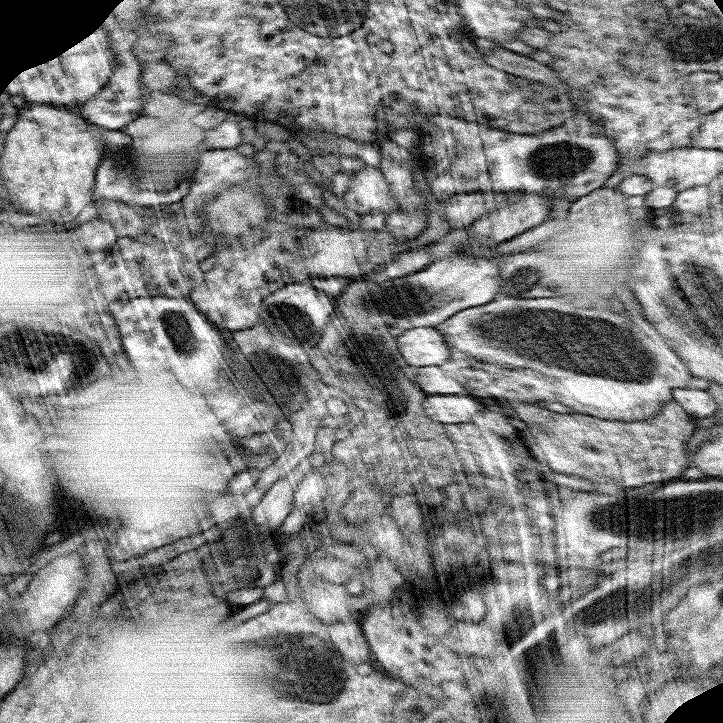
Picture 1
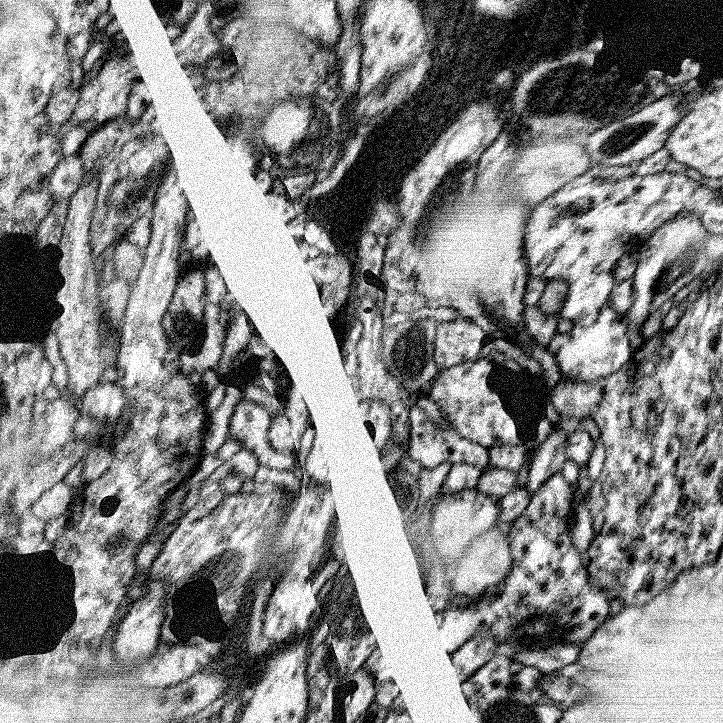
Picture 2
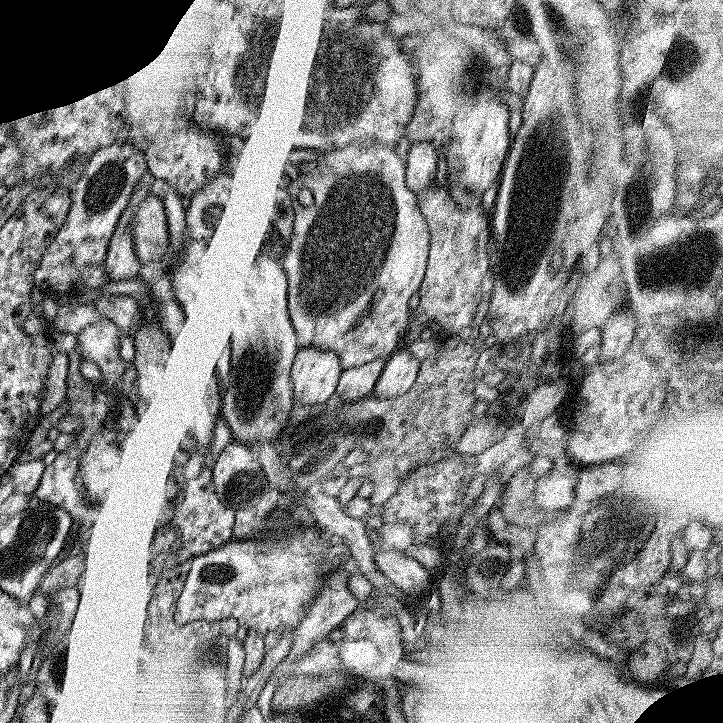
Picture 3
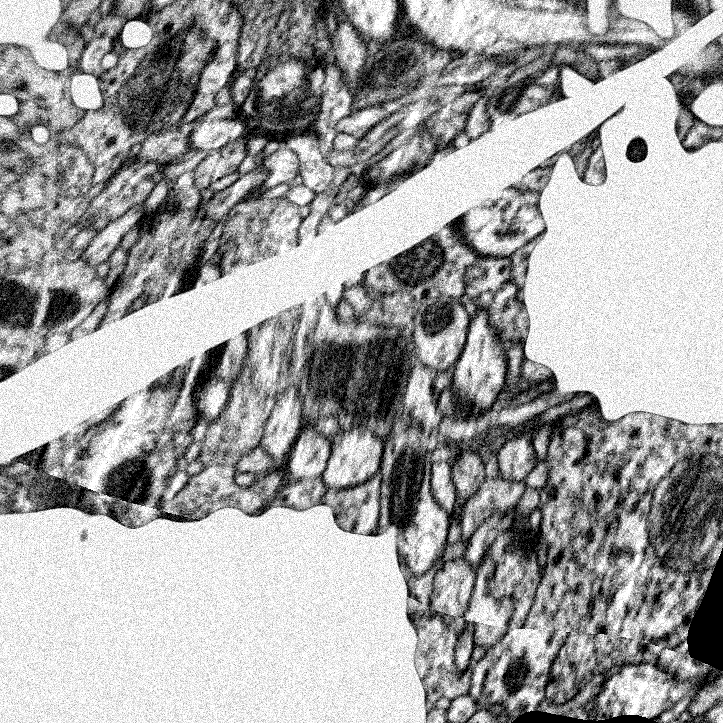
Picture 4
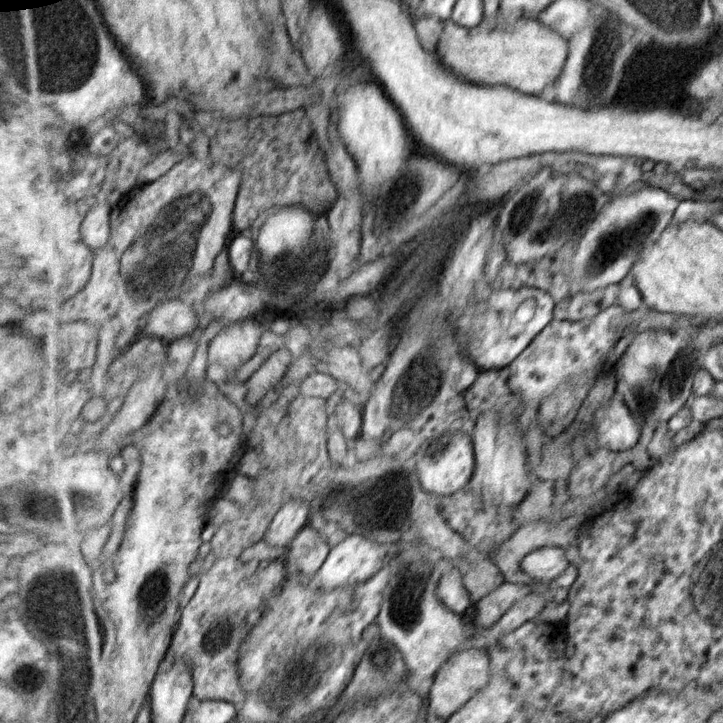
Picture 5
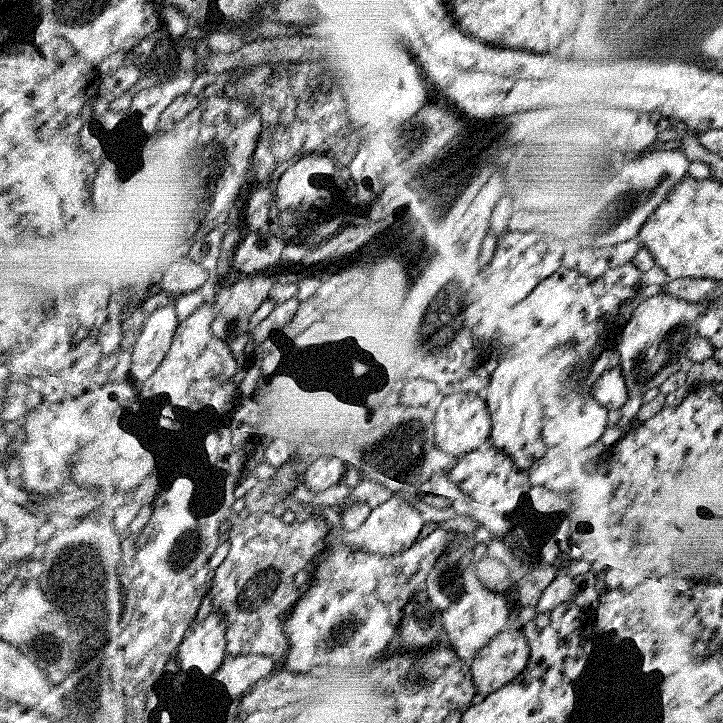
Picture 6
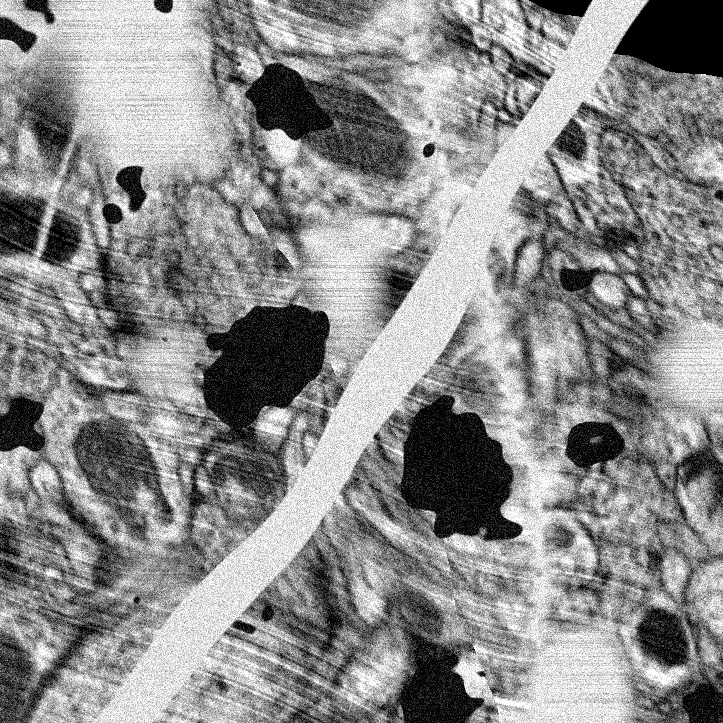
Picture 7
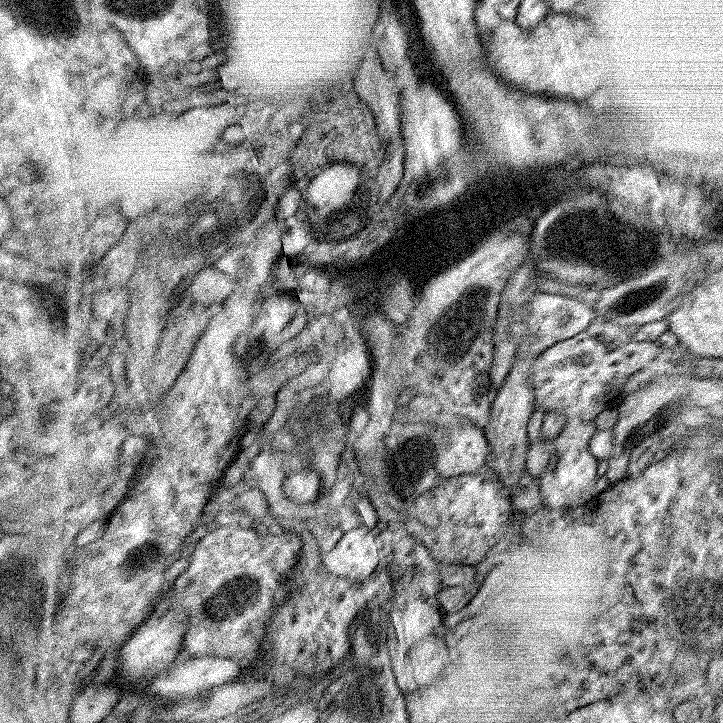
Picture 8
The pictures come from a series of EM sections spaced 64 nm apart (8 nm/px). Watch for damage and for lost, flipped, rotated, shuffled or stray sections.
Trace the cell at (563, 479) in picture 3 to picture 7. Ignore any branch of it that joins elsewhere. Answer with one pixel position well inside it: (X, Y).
(168, 420)

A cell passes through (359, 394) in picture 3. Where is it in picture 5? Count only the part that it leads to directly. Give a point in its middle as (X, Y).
(310, 550)

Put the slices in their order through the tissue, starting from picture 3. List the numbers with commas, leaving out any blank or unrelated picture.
3, 1, 7, 4, 5, 6, 8, 2

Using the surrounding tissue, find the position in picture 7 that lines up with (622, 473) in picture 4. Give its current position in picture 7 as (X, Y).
(719, 306)

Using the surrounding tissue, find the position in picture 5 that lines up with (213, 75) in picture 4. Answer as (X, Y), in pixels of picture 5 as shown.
(210, 237)

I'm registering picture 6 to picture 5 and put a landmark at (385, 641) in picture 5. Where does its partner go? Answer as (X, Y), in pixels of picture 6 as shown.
(431, 608)

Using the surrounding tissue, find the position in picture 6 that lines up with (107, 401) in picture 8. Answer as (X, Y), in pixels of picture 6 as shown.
(102, 376)

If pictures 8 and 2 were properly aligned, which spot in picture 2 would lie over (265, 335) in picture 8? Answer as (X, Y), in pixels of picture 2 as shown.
(186, 306)

